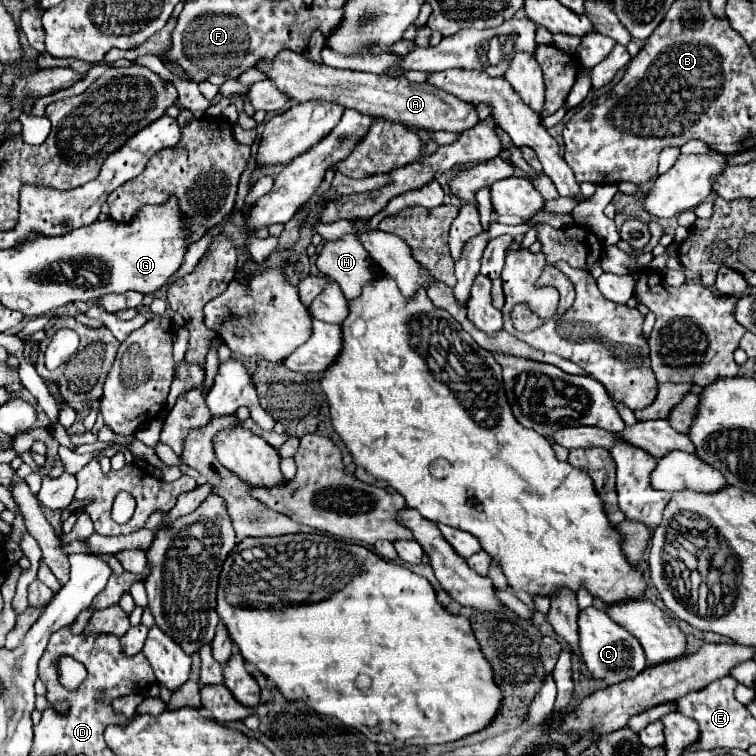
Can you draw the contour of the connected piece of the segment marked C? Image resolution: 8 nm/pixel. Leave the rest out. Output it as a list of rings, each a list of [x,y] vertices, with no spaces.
[[[587,607],[579,613],[579,637],[581,637],[581,655],[587,665],[589,675],[603,685],[615,685],[627,681],[647,669],[647,657],[641,643],[619,623],[615,623],[603,609]]]

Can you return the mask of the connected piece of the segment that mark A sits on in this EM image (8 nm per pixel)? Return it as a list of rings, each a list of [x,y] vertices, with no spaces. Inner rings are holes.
[[[283,51],[277,55],[273,63],[265,61],[259,63],[257,69],[265,71],[267,77],[291,97],[293,103],[305,101],[333,101],[347,109],[355,109],[365,115],[383,117],[391,121],[401,121],[407,127],[421,127],[427,131],[451,131],[463,133],[475,123],[479,123],[477,111],[471,103],[457,99],[443,89],[431,87],[429,83],[411,83],[405,77],[387,77],[387,75],[373,75],[373,73],[355,73],[349,69],[333,69],[327,65],[317,65],[305,55]]]

